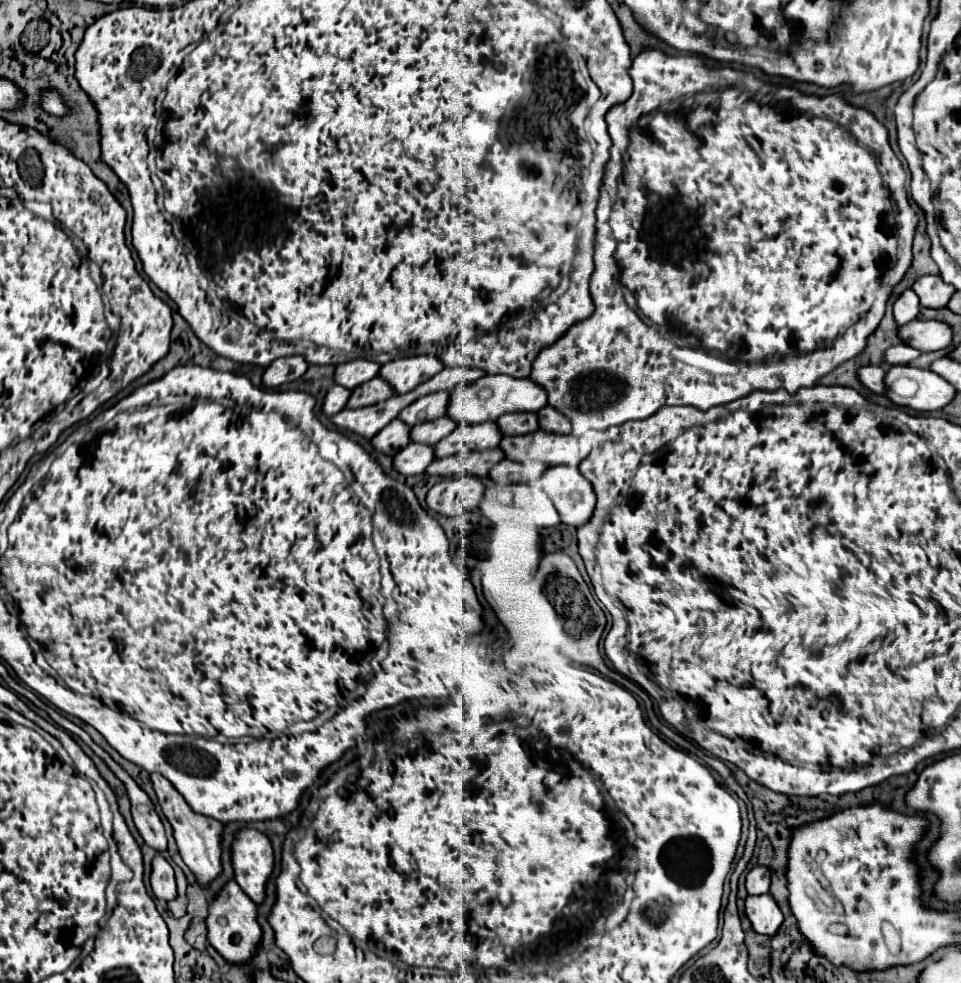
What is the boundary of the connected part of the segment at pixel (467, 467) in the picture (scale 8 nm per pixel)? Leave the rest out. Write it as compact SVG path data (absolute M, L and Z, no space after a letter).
M501 447L487 449L487 451L465 451L465 453L455 453L451 457L435 459L427 473L429 475L475 475L475 477L487 477L489 469L497 465L501 459L505 459L505 453Z

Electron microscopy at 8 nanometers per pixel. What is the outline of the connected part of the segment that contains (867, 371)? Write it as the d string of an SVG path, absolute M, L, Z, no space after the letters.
M867 365L867 367L861 367L857 371L859 381L863 385L867 385L873 393L879 393L879 395L885 393L885 381L883 381L885 373L887 373L887 369L881 365Z

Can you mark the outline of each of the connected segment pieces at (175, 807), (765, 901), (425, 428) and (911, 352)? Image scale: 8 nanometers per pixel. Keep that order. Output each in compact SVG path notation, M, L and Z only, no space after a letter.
M151 773L151 781L153 781L153 789L157 793L159 805L163 809L163 815L167 817L167 821L173 827L173 837L177 841L177 847L179 847L179 853L181 853L185 865L193 871L197 883L201 887L207 887L223 871L223 867L221 867L223 824L215 819L205 819L205 815L193 815L193 811L189 811L189 805L185 803L185 799L181 799L181 793L173 791L173 785L161 773Z
M771 893L751 895L745 901L745 913L757 933L773 937L783 923L783 913Z
M445 415L441 419L435 419L435 421L429 421L429 423L419 423L419 425L413 427L413 441L435 445L443 437L447 437L451 431L455 431L457 425L459 423L453 417L449 419L449 415Z
M901 343L901 345L895 345L891 347L887 353L885 353L885 363L887 365L907 365L911 363L913 359L917 359L921 355L919 349L907 345L907 343Z

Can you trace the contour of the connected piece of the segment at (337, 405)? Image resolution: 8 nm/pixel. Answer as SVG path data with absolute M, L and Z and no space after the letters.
M333 385L329 389L329 395L325 397L325 403L323 403L323 411L331 417L331 415L337 415L339 411L345 409L347 401L351 397L351 391L347 387L341 387L341 385Z

